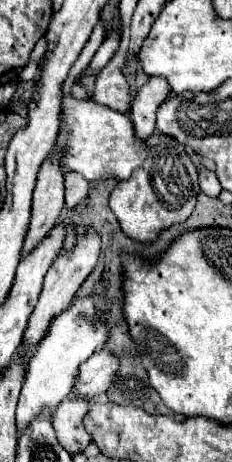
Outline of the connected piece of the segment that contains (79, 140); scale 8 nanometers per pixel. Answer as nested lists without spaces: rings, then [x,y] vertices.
[[[102,19],[98,20],[88,43],[75,61],[68,77],[64,82],[62,101],[62,125],[56,139],[56,145],[52,147],[52,157],[60,155],[58,163],[62,169],[80,173],[86,181],[104,181],[108,177],[116,179],[128,179],[136,167],[140,167],[140,161],[146,157],[146,143],[134,137],[134,127],[130,123],[130,117],[124,113],[118,113],[108,107],[96,107],[90,99],[74,99],[70,94],[74,79],[89,65],[94,54],[103,42],[105,27]]]

